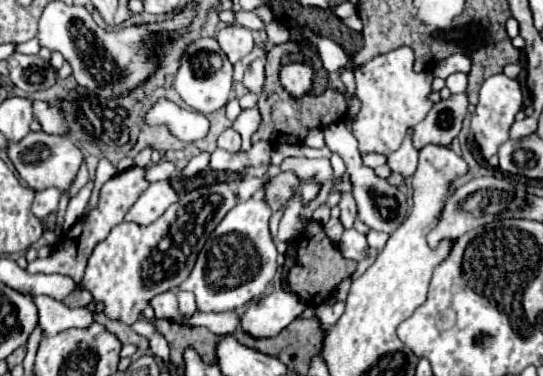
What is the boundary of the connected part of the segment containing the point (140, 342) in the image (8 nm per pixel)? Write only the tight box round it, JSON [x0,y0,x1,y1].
[88,301,148,349]

